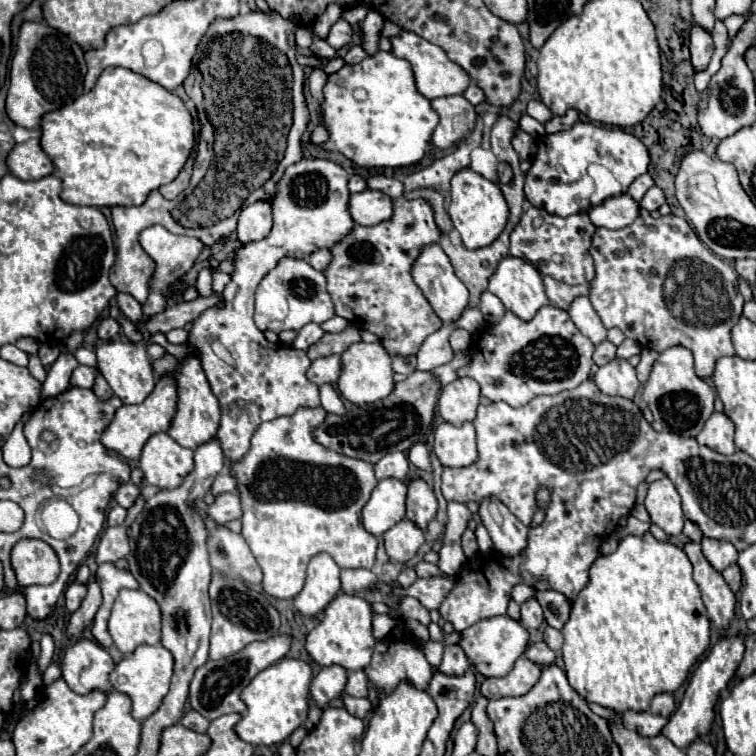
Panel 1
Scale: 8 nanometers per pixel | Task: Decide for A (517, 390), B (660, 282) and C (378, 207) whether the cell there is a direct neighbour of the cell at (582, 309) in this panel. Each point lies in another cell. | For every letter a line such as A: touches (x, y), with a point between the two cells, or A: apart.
A: touches (578, 328)
B: touches (596, 313)
C: apart

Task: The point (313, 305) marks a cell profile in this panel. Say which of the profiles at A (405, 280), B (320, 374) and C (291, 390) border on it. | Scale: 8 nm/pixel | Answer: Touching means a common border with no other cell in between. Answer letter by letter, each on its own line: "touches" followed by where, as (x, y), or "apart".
A: touches (328, 292)
B: apart
C: touches (260, 281)

